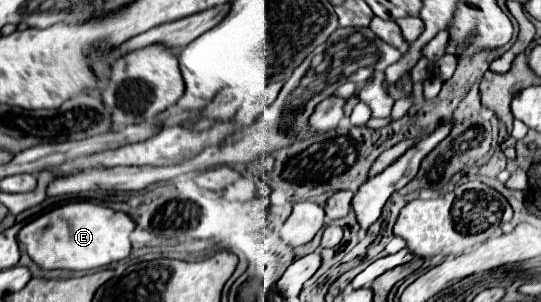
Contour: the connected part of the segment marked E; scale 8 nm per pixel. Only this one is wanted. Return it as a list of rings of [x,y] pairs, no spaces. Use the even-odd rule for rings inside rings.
[[[72,201],[26,223],[18,233],[18,241],[40,269],[88,271],[126,259],[132,251],[130,235],[134,229],[136,223],[122,211],[94,201]]]

